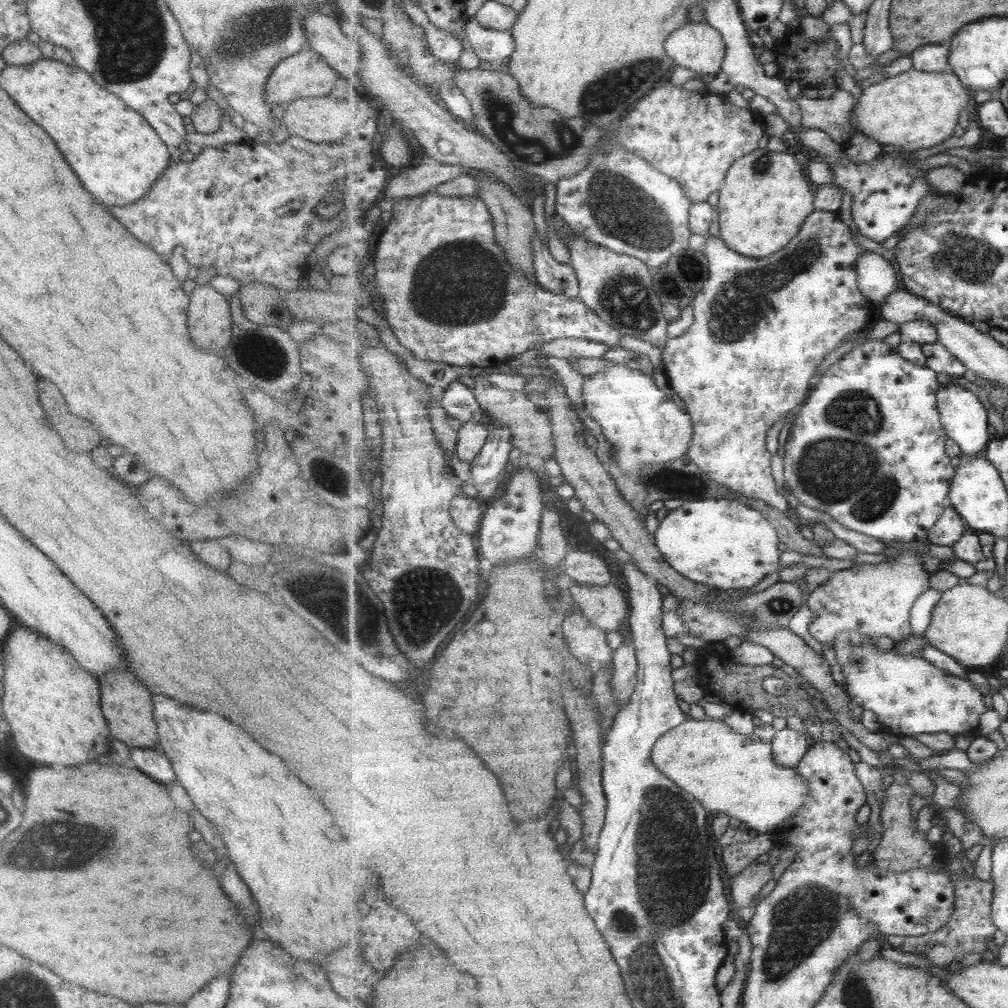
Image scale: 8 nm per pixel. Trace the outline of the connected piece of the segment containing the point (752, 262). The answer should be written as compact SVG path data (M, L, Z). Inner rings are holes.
M817 210L812 214L800 234L786 248L766 258L755 259L740 254L739 251L735 251L728 245L723 236L707 235L706 238L707 242L704 250L707 258L710 258L711 278L706 284L706 288L702 290L702 294L695 300L695 322L686 334L672 339L668 349L662 354L662 362L672 389L688 406L688 412L695 421L696 432L688 456L700 466L702 471L706 472L708 476L719 482L727 490L738 491L755 500L761 499L768 508L774 508L788 514L791 504L780 493L780 488L778 488L776 476L772 472L772 454L768 451L766 438L768 438L770 428L776 422L780 422L782 419L785 420L794 408L798 408L802 403L807 402L813 390L812 380L814 380L818 368L826 362L826 358L834 350L838 351L838 348L846 343L848 336L865 329L869 330L868 326L876 322L878 307L862 293L857 266L858 260L862 258L862 254L866 254L867 250L856 241L856 237L852 234L852 228L842 220L839 212L824 210Z

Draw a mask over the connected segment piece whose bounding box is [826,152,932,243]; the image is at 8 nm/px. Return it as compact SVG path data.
M844 152L844 159L839 162L832 162L832 160L826 161L826 164L832 164L834 166L834 172L836 172L836 186L844 192L850 192L853 196L852 215L855 223L859 227L859 232L876 240L876 242L886 242L888 238L892 238L894 234L900 233L912 222L914 214L920 210L922 202L928 198L928 194L932 192L932 184L930 180L926 178L926 169L920 170L910 164L910 160L887 158L880 159L881 155L875 159L872 159L868 163L854 163L850 160L850 156Z

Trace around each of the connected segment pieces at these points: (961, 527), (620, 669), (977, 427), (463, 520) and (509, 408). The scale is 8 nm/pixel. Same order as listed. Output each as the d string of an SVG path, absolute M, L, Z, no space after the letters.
M949 506L943 517L928 534L928 540L940 546L953 547L962 540L962 537L970 532L966 519L960 515L956 507Z
M635 643L619 644L615 649L615 668L612 683L613 695L619 704L626 706L632 700L639 683L639 658Z
M956 381L940 387L939 408L943 414L943 423L949 436L962 446L962 452L966 454L978 454L982 450L989 448L990 442L990 422L988 421L988 408L984 406L982 398L967 390Z
M458 495L453 501L451 513L455 517L456 524L464 531L466 536L473 535L481 530L486 506L478 498Z
M491 382L484 388L475 389L478 401L486 410L492 413L492 424L508 426L512 428L512 442L522 450L523 454L537 455L543 460L556 457L556 441L554 440L554 424L548 413L541 411L538 404L534 404L524 391L502 390Z

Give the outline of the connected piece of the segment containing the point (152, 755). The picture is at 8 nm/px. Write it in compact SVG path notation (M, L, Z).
M132 747L131 764L138 770L142 770L155 782L167 786L169 789L177 781L170 760L162 754L160 749Z

